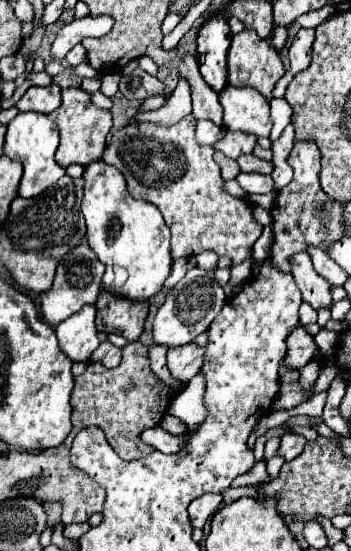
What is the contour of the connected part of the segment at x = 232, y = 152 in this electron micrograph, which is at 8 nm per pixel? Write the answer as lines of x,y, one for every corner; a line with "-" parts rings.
227,131
225,136
215,144
217,150
221,150
229,158
239,158
243,154
251,154
257,144
257,138
253,134
241,131

